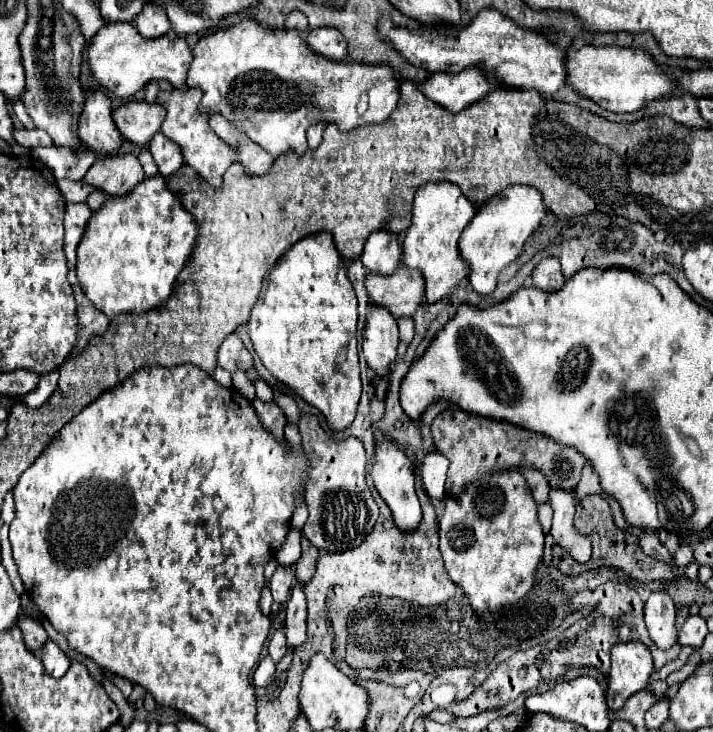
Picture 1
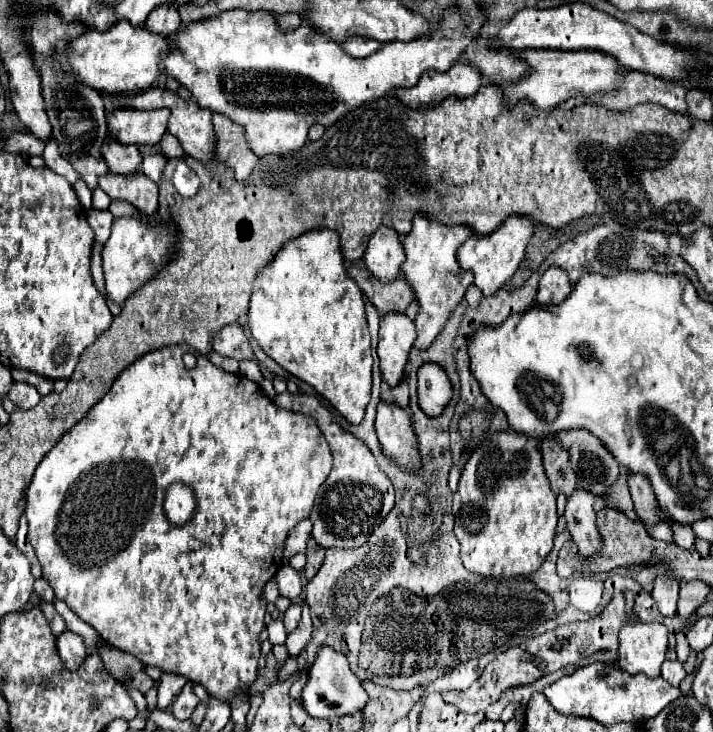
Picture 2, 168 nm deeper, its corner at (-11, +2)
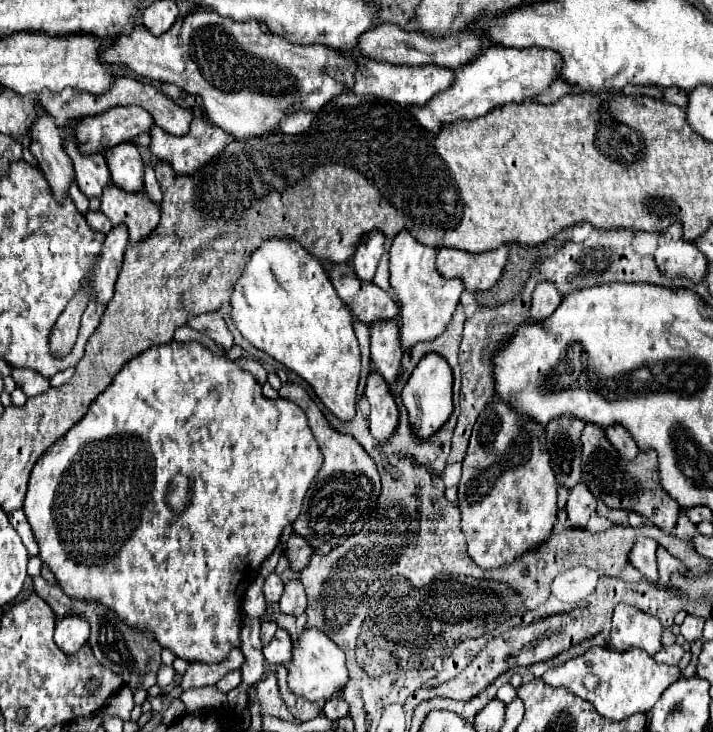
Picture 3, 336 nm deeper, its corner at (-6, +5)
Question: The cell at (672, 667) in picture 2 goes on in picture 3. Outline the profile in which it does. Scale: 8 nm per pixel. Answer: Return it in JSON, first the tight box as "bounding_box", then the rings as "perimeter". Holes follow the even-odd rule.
{"bounding_box":[654,644,684,664],"perimeter":[[[674,644],[674,646],[662,646],[656,654],[654,654],[654,660],[656,662],[662,662],[662,664],[678,664],[680,658],[682,658],[684,650],[680,644]]]}

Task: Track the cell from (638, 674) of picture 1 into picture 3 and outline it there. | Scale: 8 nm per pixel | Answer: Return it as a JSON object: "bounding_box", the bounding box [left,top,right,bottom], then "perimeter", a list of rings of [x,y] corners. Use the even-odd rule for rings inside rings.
{"bounding_box":[610,604,662,656],"perimeter":[[[616,604],[610,634],[610,644],[616,650],[630,650],[632,646],[640,646],[650,656],[654,656],[662,648],[660,636],[662,624],[656,616],[646,614],[630,604]]]}

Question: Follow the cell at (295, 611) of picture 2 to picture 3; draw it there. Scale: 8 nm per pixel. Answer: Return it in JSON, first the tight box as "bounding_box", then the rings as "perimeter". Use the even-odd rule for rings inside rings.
{"bounding_box":[278,578,306,616],"perimeter":[[[298,578],[286,582],[284,594],[282,594],[278,604],[280,604],[280,610],[284,614],[292,614],[292,616],[304,614],[304,610],[306,610],[306,592],[304,592],[304,586]]]}

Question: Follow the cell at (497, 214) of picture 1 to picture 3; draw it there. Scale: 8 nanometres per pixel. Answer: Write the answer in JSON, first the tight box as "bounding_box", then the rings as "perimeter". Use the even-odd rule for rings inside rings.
{"bounding_box":[436,246,510,292],"perimeter":[[[500,246],[492,252],[470,254],[456,248],[440,248],[436,258],[436,270],[444,278],[462,280],[468,292],[482,292],[492,288],[504,270],[510,246]]]}

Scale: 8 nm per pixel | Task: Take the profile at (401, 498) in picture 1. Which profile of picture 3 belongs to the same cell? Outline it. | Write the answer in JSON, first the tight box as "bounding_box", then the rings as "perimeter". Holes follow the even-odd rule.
{"bounding_box":[364,372,398,442],"perimeter":[[[370,372],[364,388],[364,396],[370,402],[370,416],[368,426],[376,440],[384,442],[394,432],[394,426],[398,422],[398,408],[390,394],[388,384],[378,372]]]}

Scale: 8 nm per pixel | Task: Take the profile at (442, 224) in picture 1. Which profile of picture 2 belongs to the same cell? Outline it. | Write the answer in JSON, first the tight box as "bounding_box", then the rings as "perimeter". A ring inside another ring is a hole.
{"bounding_box":[401,213,473,349],"perimeter":[[[417,213],[413,219],[411,233],[403,239],[407,259],[401,265],[401,271],[405,279],[413,285],[417,303],[419,303],[419,313],[415,317],[415,327],[417,327],[415,347],[417,349],[425,349],[433,343],[439,329],[443,329],[449,313],[457,307],[457,303],[465,295],[465,289],[473,283],[473,273],[461,269],[457,261],[459,245],[471,235],[473,235],[473,229],[467,225],[443,225],[439,221],[427,219],[423,213]]]}

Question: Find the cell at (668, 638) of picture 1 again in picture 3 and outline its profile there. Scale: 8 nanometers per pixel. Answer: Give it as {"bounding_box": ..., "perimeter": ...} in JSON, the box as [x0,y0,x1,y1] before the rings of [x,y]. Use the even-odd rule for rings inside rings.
{"bounding_box":[628,536,658,582],"perimeter":[[[638,536],[632,550],[628,552],[628,560],[648,582],[658,580],[658,564],[656,564],[656,546],[658,542],[648,536]]]}

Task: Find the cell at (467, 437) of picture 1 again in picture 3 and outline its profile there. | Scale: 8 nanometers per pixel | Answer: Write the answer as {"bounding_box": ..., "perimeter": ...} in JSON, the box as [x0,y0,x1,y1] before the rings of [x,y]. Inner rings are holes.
{"bounding_box":[582,422,680,534],"perimeter":[[[590,422],[586,424],[586,428],[582,432],[582,448],[584,448],[582,450],[582,478],[598,500],[602,500],[608,508],[624,508],[624,510],[644,514],[660,530],[664,530],[668,534],[674,532],[680,506],[660,486],[658,458],[656,458],[654,450],[646,450],[646,452],[638,450],[636,458],[628,462],[628,460],[620,458],[618,450],[614,450],[610,440],[606,438],[604,430]]]}

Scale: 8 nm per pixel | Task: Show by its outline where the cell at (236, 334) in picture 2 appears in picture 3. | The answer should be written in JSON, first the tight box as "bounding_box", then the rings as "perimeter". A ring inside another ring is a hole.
{"bounding_box":[188,312,234,348],"perimeter":[[[206,312],[206,314],[194,316],[194,318],[188,320],[188,326],[190,326],[192,330],[204,332],[210,340],[214,340],[214,342],[216,342],[218,346],[222,346],[222,348],[234,346],[234,340],[232,340],[230,330],[226,328],[226,322],[224,322],[216,312]]]}

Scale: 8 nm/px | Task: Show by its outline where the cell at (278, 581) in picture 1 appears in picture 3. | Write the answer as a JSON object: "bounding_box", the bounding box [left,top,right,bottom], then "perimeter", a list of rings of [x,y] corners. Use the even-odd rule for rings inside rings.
{"bounding_box":[264,574,284,604],"perimeter":[[[270,574],[266,580],[264,580],[264,598],[266,598],[266,602],[268,604],[276,604],[278,600],[280,600],[280,596],[282,596],[282,590],[284,590],[284,582],[280,580],[280,576],[278,574]]]}

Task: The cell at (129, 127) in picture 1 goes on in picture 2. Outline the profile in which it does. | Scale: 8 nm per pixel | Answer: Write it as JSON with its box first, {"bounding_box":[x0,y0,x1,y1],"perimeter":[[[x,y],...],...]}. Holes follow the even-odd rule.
{"bounding_box":[107,109,171,145],"perimeter":[[[115,109],[107,115],[109,135],[121,143],[131,145],[155,145],[167,131],[171,111],[139,111],[139,109]]]}

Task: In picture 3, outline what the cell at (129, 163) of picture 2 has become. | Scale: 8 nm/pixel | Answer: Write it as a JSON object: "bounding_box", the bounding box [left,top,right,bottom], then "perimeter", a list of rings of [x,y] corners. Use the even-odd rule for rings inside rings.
{"bounding_box":[104,142,144,192],"perimeter":[[[134,142],[118,144],[104,152],[112,172],[112,182],[126,192],[144,190],[144,164]]]}

